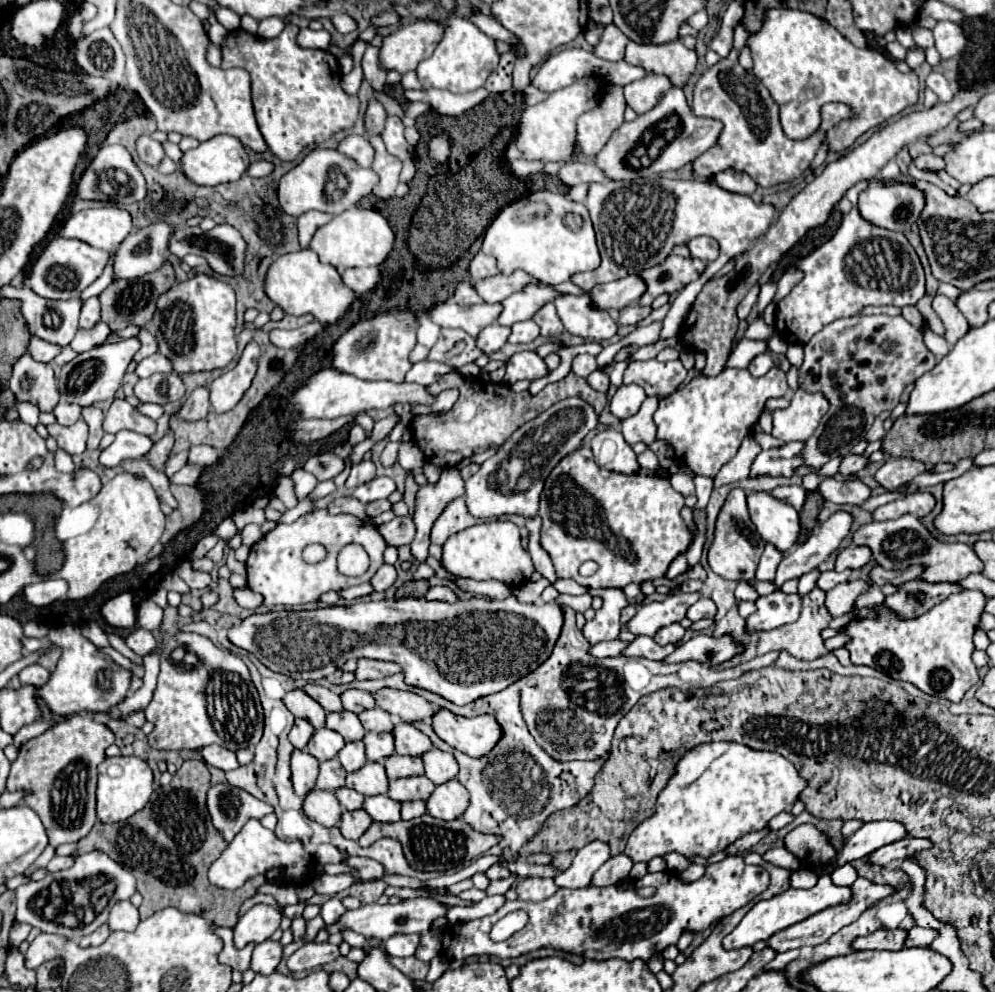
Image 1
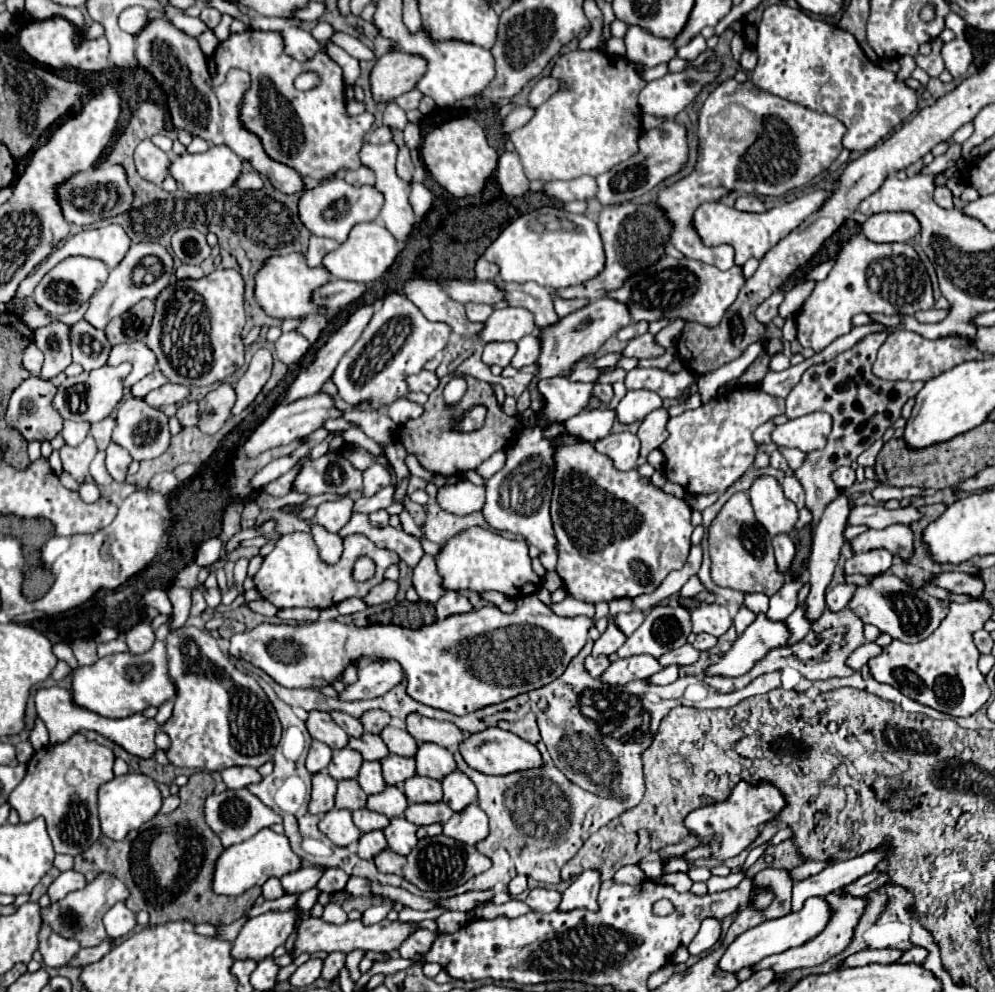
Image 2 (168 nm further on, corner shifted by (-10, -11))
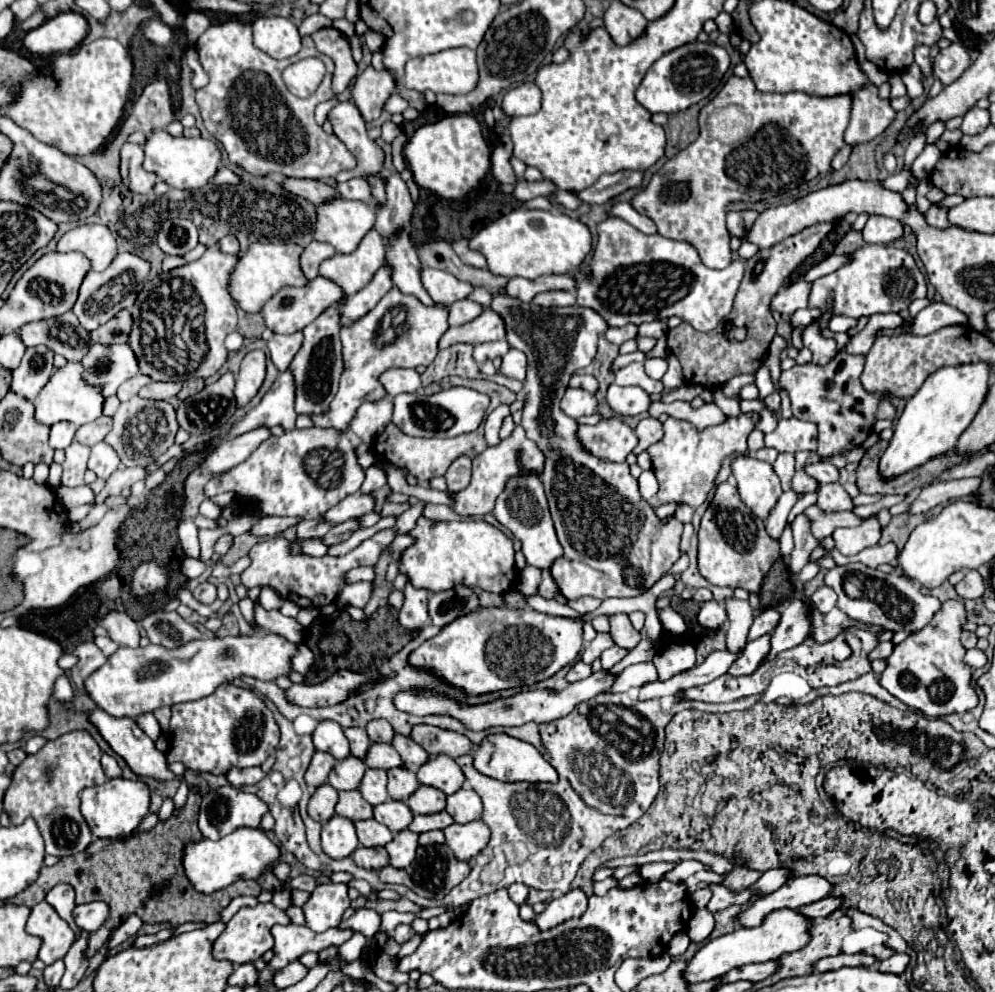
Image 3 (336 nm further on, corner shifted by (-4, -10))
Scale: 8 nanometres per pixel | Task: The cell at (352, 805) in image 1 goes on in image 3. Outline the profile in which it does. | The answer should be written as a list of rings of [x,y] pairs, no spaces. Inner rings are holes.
[[[367,819],[367,821],[357,821],[357,839],[361,847],[383,847],[385,843],[393,841],[393,833],[377,823],[375,819]]]

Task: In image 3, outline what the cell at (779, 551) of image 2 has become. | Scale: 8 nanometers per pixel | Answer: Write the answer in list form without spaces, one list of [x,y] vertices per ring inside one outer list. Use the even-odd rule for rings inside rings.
[[[793,489],[783,491],[781,497],[777,499],[773,511],[771,511],[769,517],[765,519],[765,529],[767,529],[767,533],[769,533],[773,539],[779,539],[779,537],[781,537],[781,533],[783,533],[783,529],[785,529],[785,523],[787,523],[787,515],[789,515],[791,507],[795,505],[795,501],[797,501],[797,493],[795,493]]]

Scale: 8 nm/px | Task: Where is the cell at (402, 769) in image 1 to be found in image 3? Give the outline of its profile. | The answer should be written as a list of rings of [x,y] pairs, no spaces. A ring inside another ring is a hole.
[[[421,785],[409,799],[407,805],[415,815],[431,815],[445,809],[447,795],[443,791],[437,791],[435,787]]]

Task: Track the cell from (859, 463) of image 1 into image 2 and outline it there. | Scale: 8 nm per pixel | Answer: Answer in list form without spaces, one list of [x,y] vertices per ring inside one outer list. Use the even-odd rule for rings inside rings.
[[[849,466],[837,468],[833,472],[833,482],[835,482],[837,488],[851,488],[855,484],[855,470],[849,468]]]

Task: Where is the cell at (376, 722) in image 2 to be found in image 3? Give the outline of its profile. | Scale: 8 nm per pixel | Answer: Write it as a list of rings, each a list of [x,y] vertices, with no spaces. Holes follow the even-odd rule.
[[[375,719],[367,725],[367,735],[373,743],[391,743],[395,731],[385,719]]]

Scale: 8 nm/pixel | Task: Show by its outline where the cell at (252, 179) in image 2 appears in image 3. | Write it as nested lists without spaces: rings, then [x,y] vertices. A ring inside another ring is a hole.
[[[219,167],[219,169],[217,169],[217,175],[213,175],[211,183],[215,183],[215,185],[225,185],[225,183],[239,183],[239,177],[237,177],[237,175],[235,175],[231,169],[227,169],[227,167]]]

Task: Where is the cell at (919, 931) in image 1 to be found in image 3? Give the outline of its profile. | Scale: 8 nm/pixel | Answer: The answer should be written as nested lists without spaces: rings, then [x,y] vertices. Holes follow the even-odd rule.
[[[895,953],[895,955],[891,955],[889,959],[881,961],[881,965],[879,965],[879,971],[881,971],[881,973],[893,973],[893,975],[901,975],[901,973],[905,971],[907,963],[909,963],[909,955]]]

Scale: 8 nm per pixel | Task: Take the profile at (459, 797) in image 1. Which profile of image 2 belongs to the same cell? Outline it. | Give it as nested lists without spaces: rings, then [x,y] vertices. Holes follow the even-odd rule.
[[[467,804],[463,812],[455,812],[447,824],[443,824],[443,834],[465,844],[477,844],[487,834],[487,814],[477,804]]]

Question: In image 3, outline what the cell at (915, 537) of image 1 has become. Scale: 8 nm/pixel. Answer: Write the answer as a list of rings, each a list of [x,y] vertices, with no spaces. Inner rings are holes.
[[[871,517],[871,519],[865,519],[857,527],[839,527],[837,531],[833,531],[831,537],[835,541],[835,547],[843,555],[857,555],[859,551],[877,545],[881,537],[881,527],[877,519]]]

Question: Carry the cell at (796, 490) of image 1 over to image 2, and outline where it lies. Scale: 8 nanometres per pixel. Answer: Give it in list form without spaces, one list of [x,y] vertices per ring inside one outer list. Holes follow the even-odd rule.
[[[787,474],[781,486],[783,486],[783,492],[785,492],[785,496],[787,496],[791,502],[795,502],[799,510],[801,510],[801,508],[805,508],[805,504],[803,504],[803,486],[799,484],[799,480],[797,480],[795,476]]]

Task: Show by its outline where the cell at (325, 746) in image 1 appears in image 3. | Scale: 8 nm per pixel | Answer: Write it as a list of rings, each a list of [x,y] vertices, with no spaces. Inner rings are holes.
[[[347,757],[339,761],[333,771],[329,773],[329,785],[337,791],[353,791],[359,789],[361,779],[365,775],[365,763],[357,757]]]

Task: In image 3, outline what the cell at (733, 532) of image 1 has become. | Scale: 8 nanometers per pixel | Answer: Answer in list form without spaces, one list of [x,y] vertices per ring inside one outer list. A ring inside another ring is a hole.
[[[731,481],[717,485],[715,497],[701,519],[699,529],[699,573],[713,585],[743,587],[751,593],[759,593],[761,581],[779,559],[779,541],[769,537],[765,525],[745,503],[741,503],[739,491]]]

